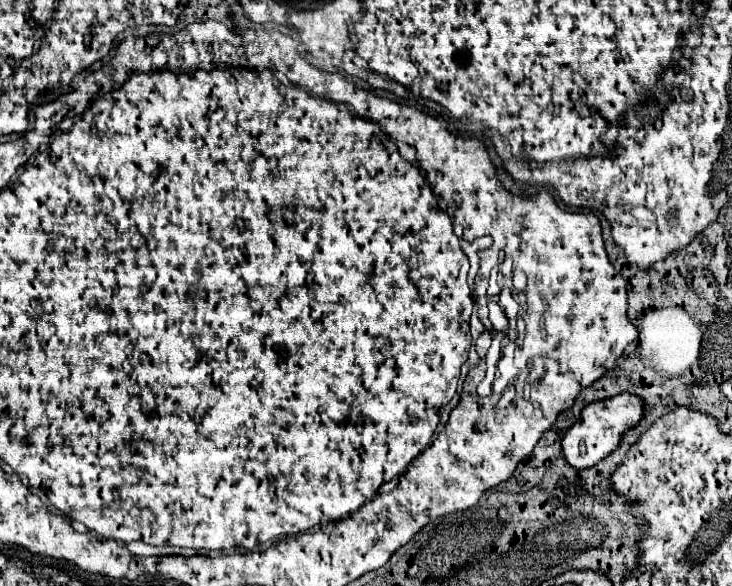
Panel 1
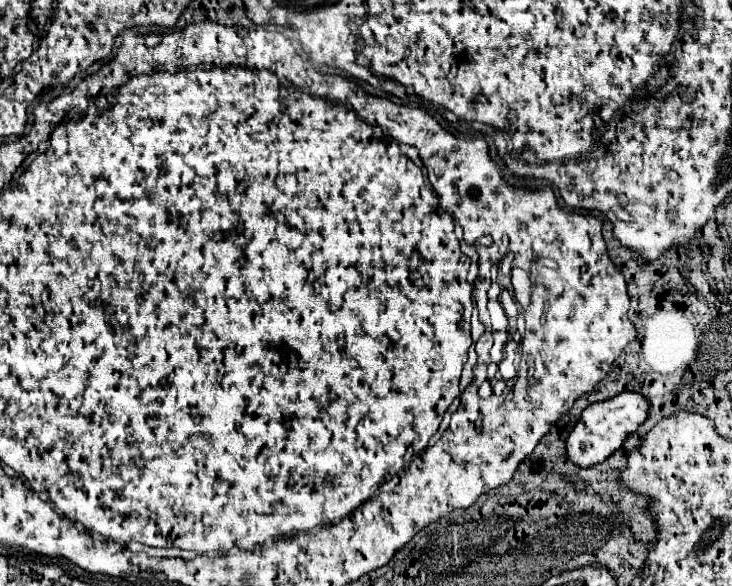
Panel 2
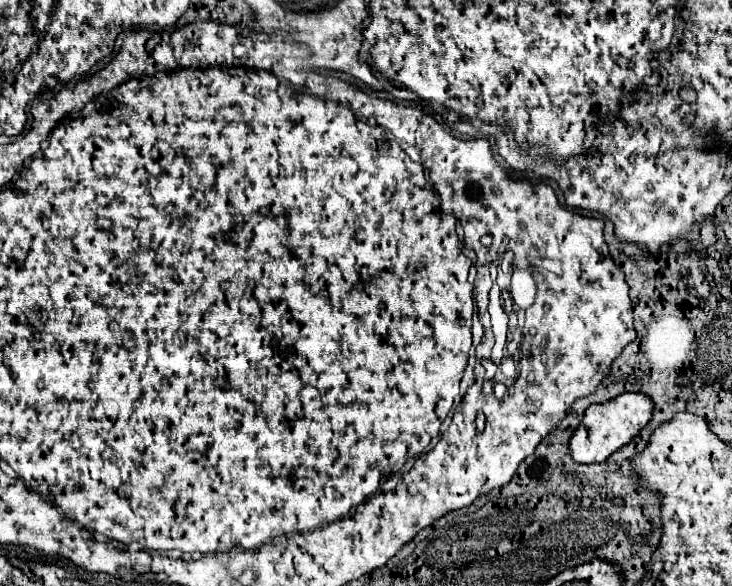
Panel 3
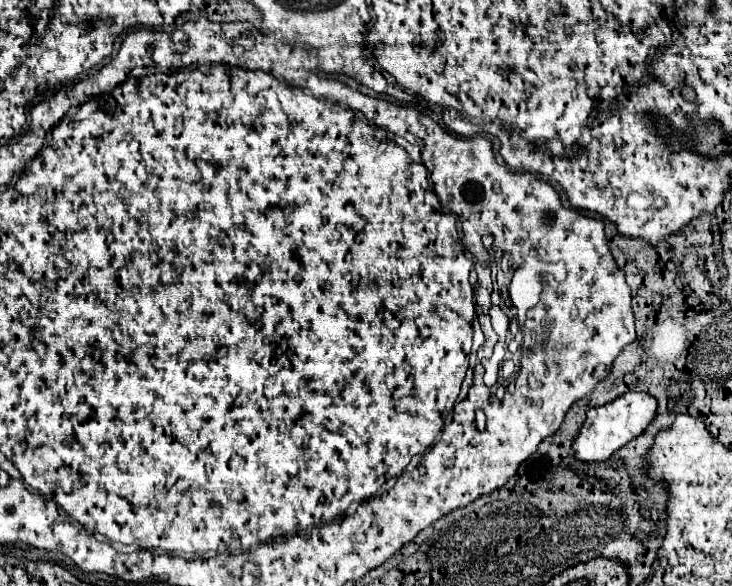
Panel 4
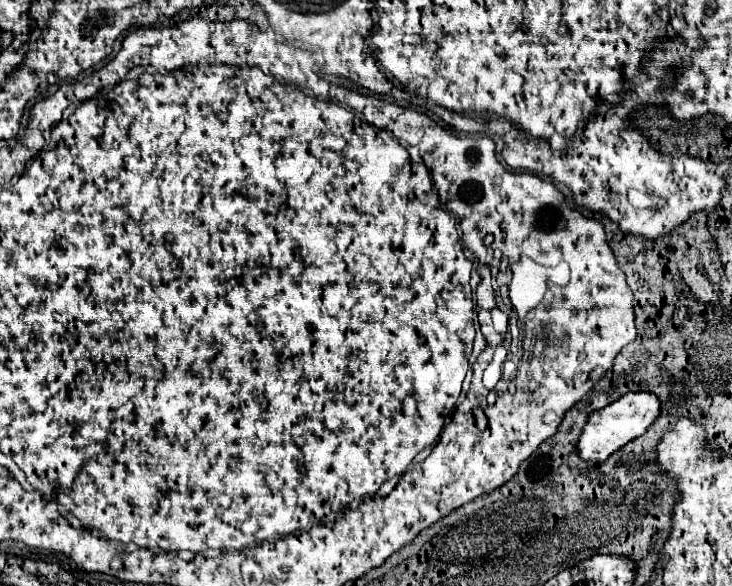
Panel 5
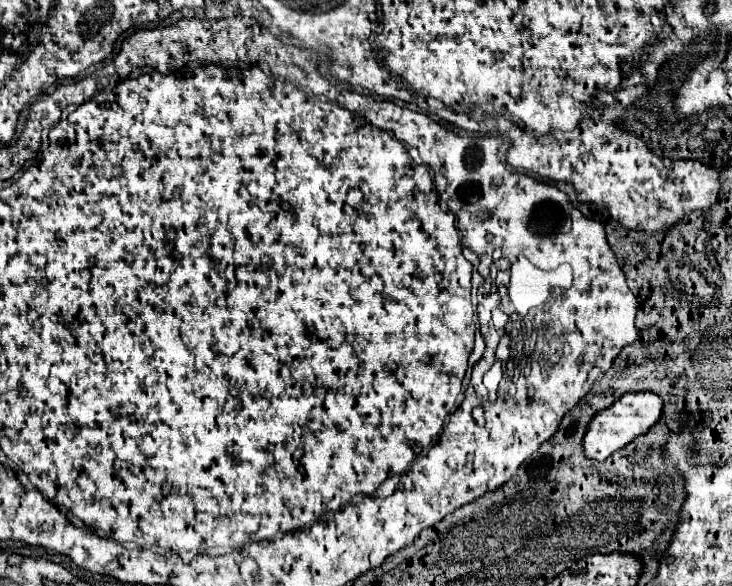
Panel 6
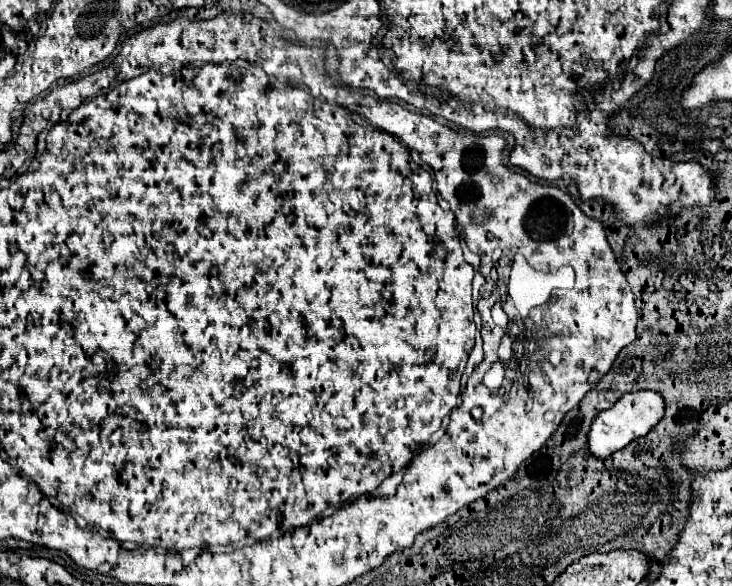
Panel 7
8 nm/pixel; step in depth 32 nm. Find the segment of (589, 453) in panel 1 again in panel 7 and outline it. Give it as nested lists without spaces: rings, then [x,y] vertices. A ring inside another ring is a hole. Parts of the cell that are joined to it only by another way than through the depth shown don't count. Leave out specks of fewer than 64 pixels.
[[[640,390],[640,392],[628,392],[624,394],[610,410],[602,412],[588,434],[588,450],[596,458],[608,458],[616,450],[622,450],[636,438],[646,436],[662,418],[664,418],[664,398],[658,392],[652,390]]]

